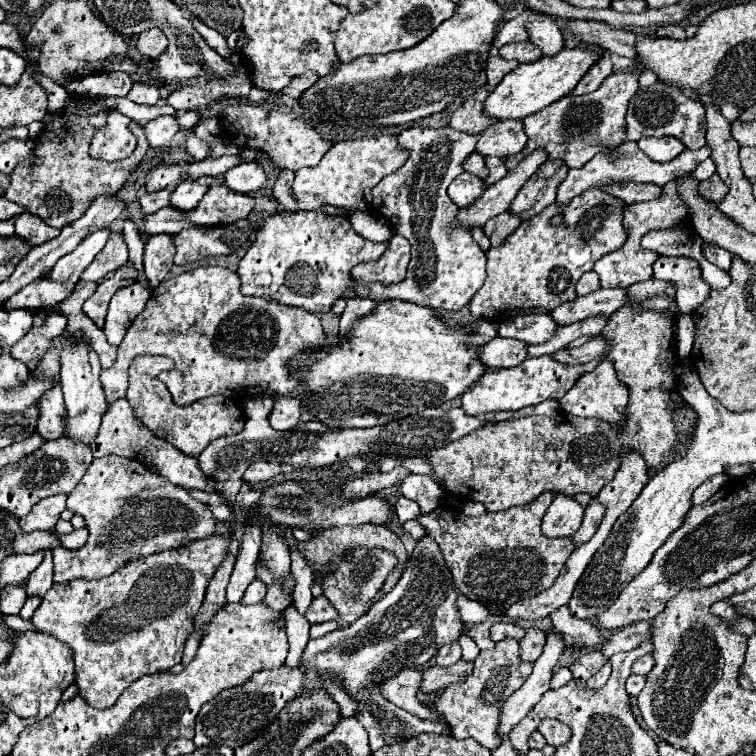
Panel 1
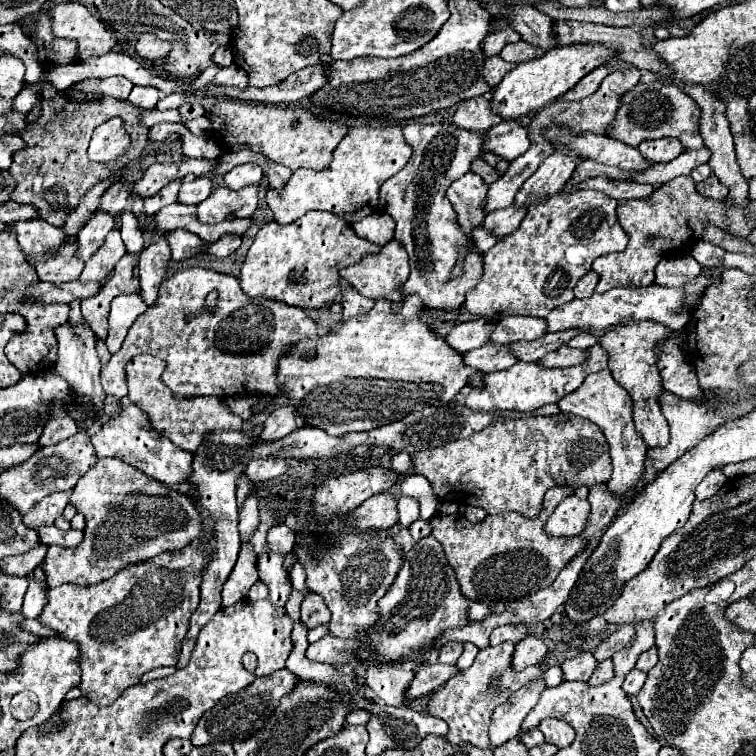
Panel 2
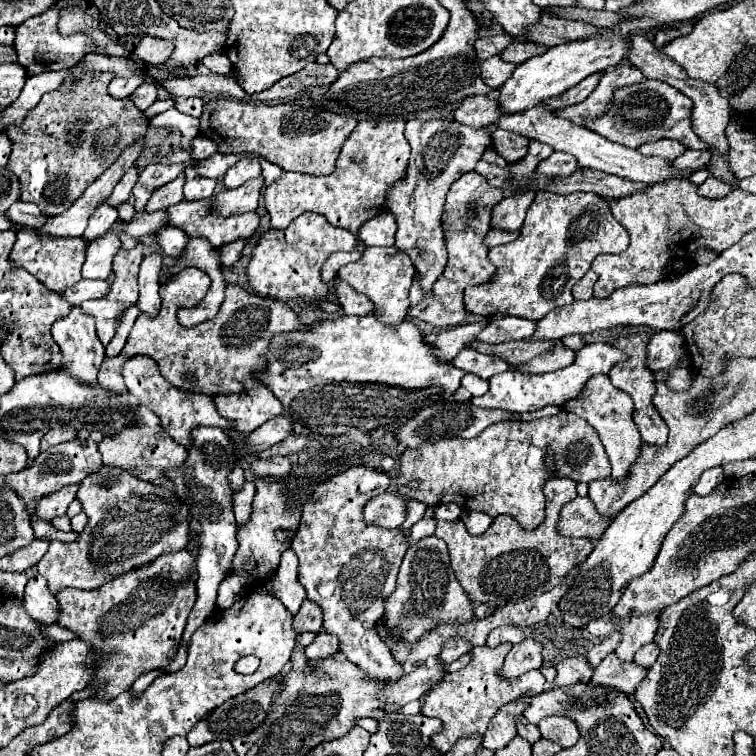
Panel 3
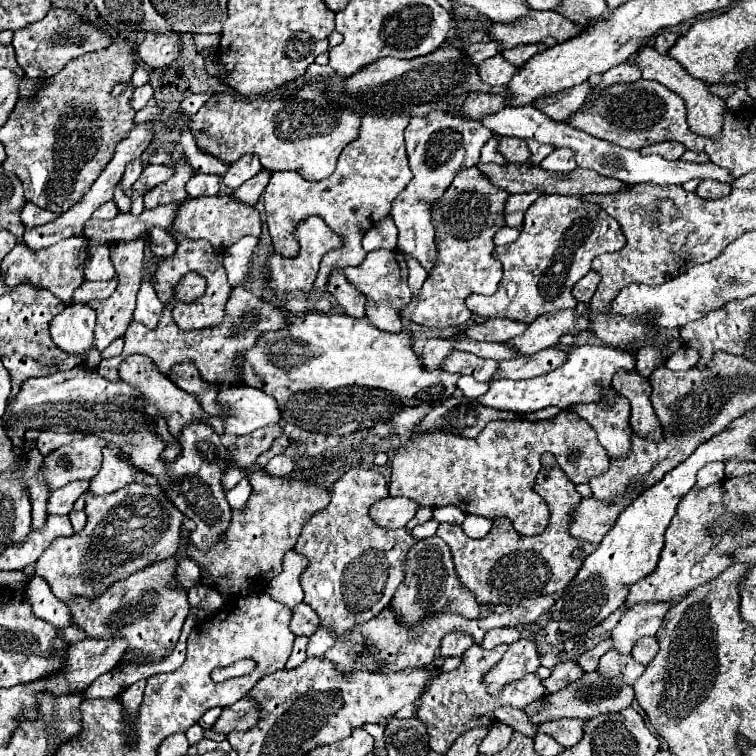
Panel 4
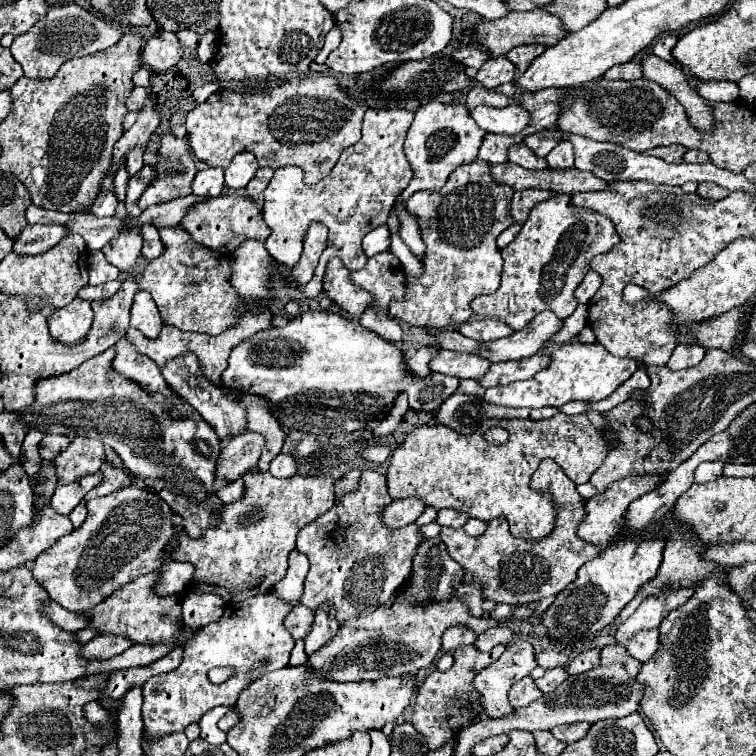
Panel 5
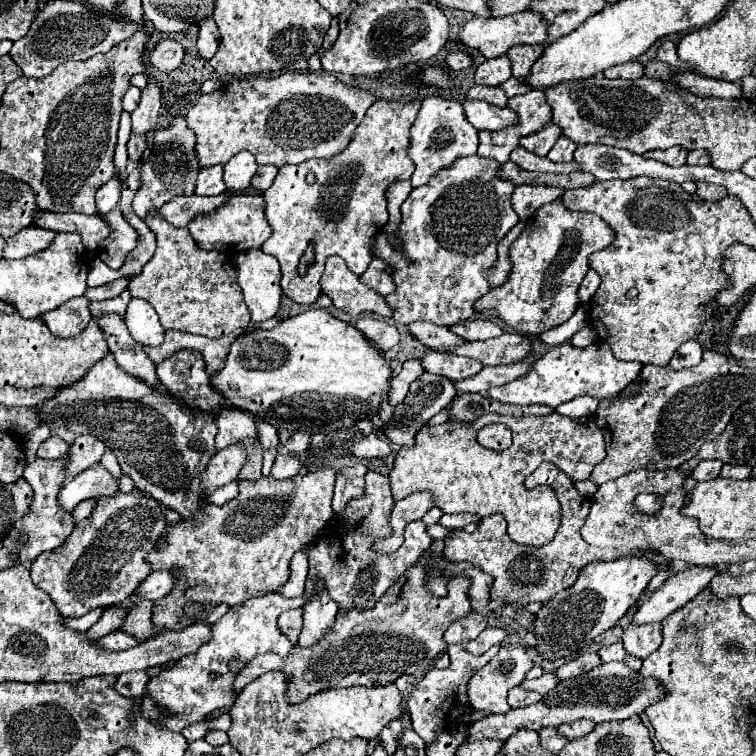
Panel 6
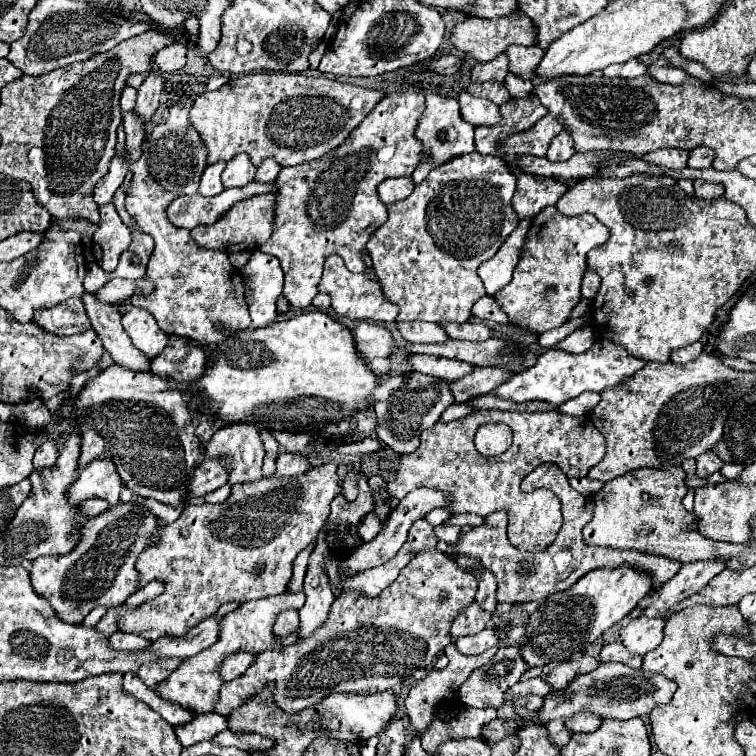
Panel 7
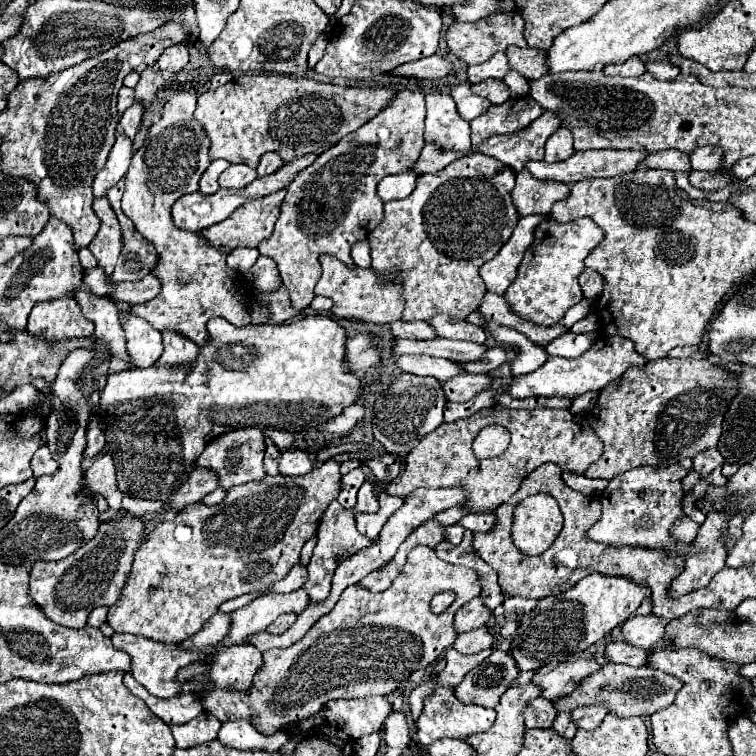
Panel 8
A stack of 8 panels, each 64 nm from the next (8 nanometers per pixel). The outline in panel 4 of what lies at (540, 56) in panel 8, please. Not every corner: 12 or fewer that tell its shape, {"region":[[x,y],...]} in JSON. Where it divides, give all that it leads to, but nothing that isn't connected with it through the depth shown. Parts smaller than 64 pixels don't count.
{"region":[[536,44],[514,46],[502,56],[516,68],[546,50]]}

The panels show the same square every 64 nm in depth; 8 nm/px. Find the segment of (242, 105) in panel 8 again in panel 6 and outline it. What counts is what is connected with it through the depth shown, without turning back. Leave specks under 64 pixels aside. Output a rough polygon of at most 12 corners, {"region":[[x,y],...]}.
{"region":[[332,74],[232,80],[186,114],[202,166],[332,158],[370,90]]}

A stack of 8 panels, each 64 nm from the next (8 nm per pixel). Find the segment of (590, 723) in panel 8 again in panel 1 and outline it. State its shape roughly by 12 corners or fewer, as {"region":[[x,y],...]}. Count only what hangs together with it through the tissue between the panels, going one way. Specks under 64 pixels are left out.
{"region":[[542,720],[538,732],[550,746],[562,746],[572,730],[560,720]]}

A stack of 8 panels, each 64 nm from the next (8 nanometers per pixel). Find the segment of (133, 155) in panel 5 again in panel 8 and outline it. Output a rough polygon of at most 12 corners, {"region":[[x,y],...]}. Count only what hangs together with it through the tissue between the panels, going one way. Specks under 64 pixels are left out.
{"region":[[138,100],[122,114],[120,128],[130,138],[142,122],[144,104]]}

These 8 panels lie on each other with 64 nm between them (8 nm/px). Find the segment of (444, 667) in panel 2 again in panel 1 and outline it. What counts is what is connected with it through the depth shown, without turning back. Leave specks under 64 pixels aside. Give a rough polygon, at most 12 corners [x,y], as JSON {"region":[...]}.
{"region":[[460,660],[422,670],[420,692],[438,692],[472,672]]}

